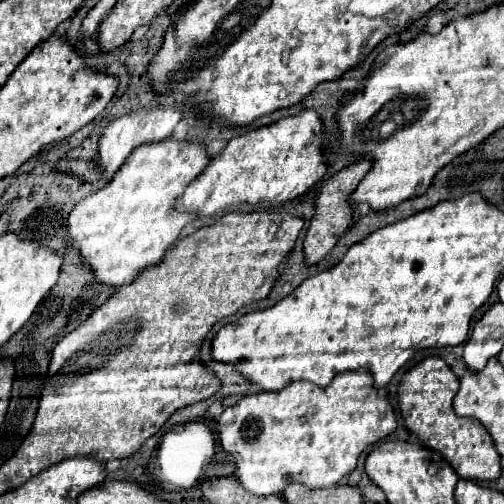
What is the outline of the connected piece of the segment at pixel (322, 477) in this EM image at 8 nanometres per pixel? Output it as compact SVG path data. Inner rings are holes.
M368 371L338 373L330 385L316 387L308 381L286 385L272 393L254 393L242 397L234 407L224 409L216 421L216 433L226 453L234 457L236 479L256 497L282 493L292 483L302 483L308 489L324 489L340 483L358 461L358 455L378 439L396 429L396 415L386 397L380 397L372 387Z

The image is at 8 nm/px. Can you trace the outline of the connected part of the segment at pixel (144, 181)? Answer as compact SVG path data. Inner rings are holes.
M160 141L152 145L142 145L132 151L132 155L124 161L124 165L116 171L116 175L110 179L106 187L102 187L98 193L86 197L80 201L74 211L68 217L66 223L66 243L68 247L78 249L80 261L86 263L96 277L96 281L118 287L126 285L140 273L144 267L158 263L164 257L164 251L176 243L180 237L180 231L190 223L194 217L186 213L174 211L174 201L180 197L186 189L186 185L196 179L196 175L202 173L202 169L208 165L210 157L206 155L206 149L194 143L186 141Z

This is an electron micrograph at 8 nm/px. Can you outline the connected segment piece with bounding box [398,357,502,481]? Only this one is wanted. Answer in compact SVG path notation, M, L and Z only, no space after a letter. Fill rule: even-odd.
M426 357L416 367L404 373L398 385L398 407L406 427L428 447L448 459L462 479L494 481L500 477L500 455L490 433L480 421L460 417L452 409L452 397L458 391L458 377L440 357Z

